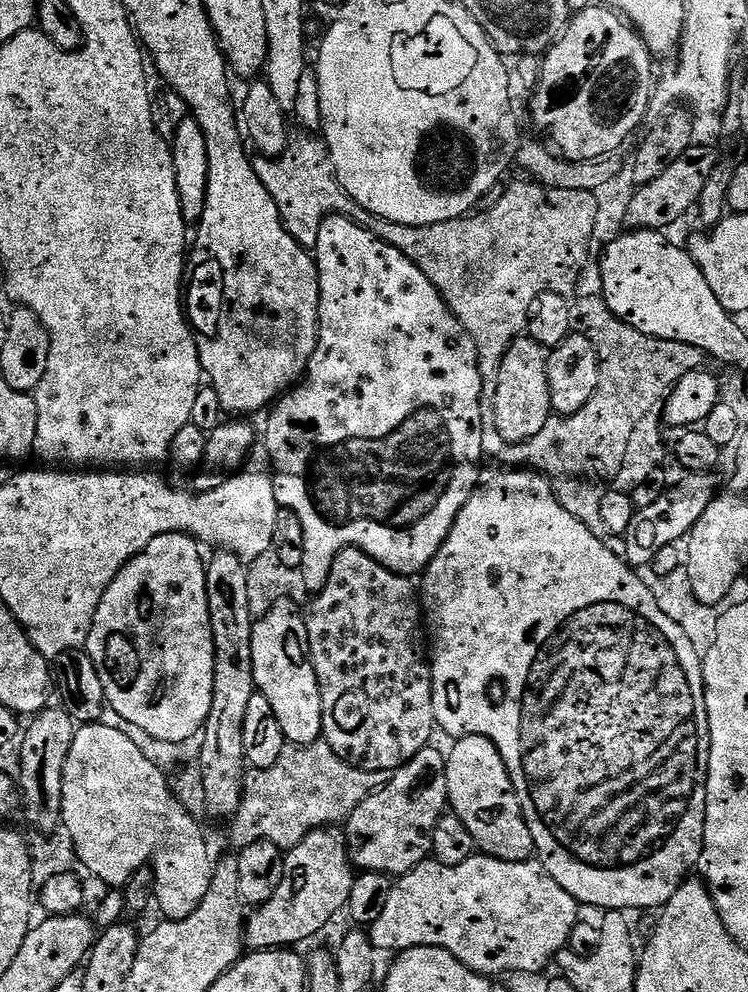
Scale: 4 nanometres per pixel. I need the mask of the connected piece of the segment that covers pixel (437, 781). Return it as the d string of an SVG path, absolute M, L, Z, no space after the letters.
M435 746L422 749L411 762L391 773L384 787L352 811L342 835L348 846L348 859L357 869L399 878L429 859L432 831L445 815L448 803L445 759L445 753Z

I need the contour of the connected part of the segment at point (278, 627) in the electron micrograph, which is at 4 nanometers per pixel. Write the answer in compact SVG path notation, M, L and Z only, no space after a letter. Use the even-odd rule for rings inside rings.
M280 598L265 616L259 617L252 626L252 649L254 650L254 682L259 695L274 706L274 718L282 726L285 741L292 746L315 744L322 736L322 694L316 671L307 650L308 635L304 625L304 612L296 609L292 600Z

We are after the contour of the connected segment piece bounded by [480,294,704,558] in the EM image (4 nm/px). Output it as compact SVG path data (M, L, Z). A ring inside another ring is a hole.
M601 295L574 300L569 308L572 331L590 341L599 360L598 387L593 397L573 415L550 416L538 434L518 443L502 438L491 401L481 401L482 448L485 457L494 458L504 464L503 467L529 468L545 476L562 508L574 514L610 554L623 558L626 554L624 537L607 532L601 520L602 478L618 470L626 440L637 433L636 425L663 403L679 379L703 365L704 355L685 343L650 338L634 330L610 310Z

